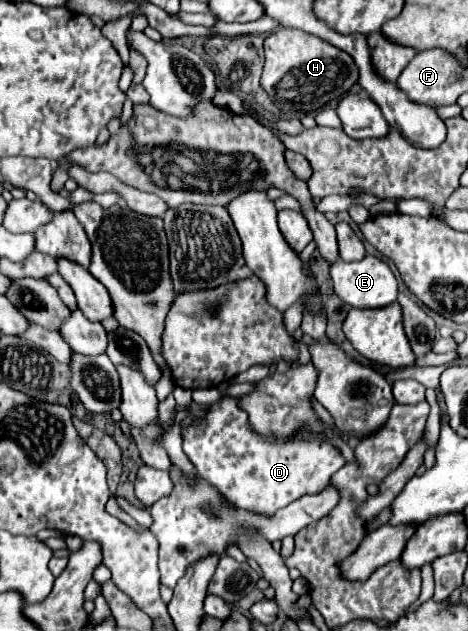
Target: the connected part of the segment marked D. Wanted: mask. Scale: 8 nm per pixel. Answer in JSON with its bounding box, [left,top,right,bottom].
[183,398,345,516]

